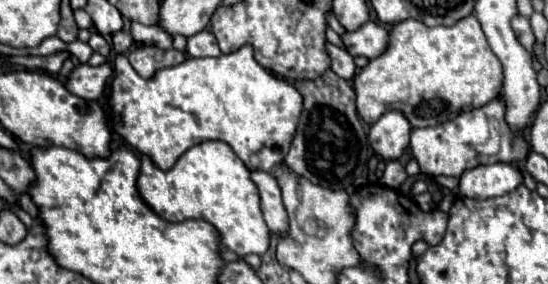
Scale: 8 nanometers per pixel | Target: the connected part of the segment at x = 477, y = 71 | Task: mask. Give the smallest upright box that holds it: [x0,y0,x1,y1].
[353,16,503,128]

